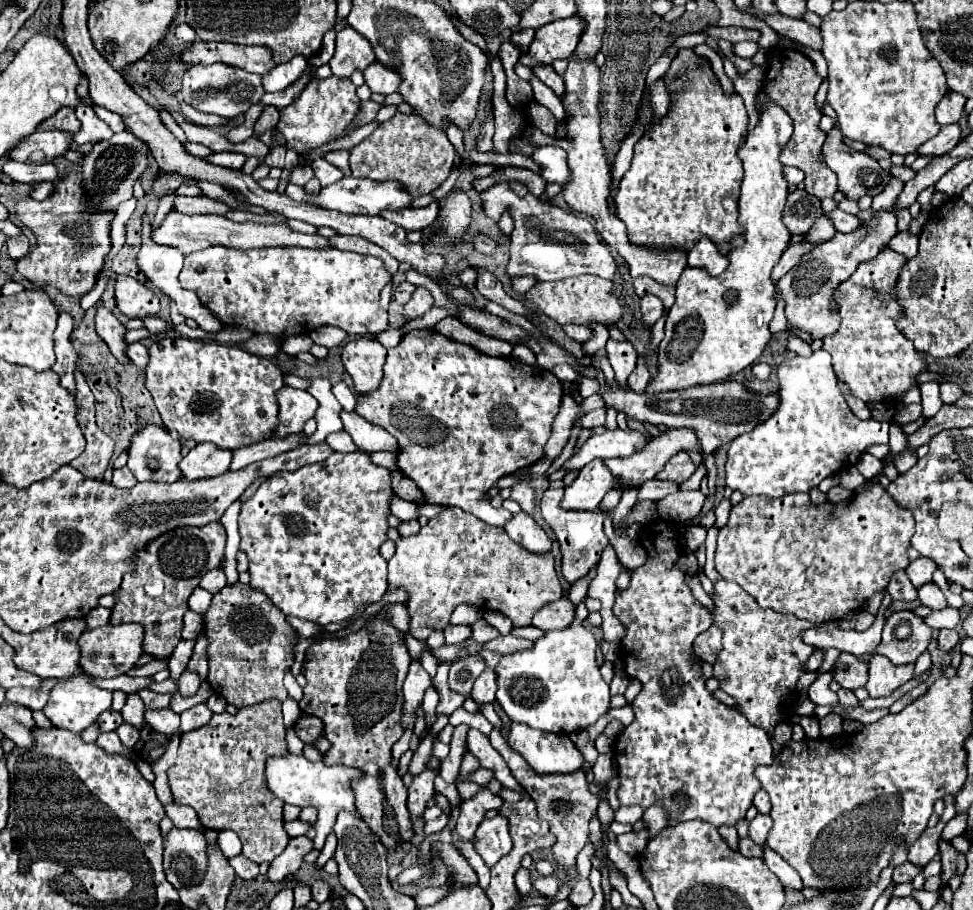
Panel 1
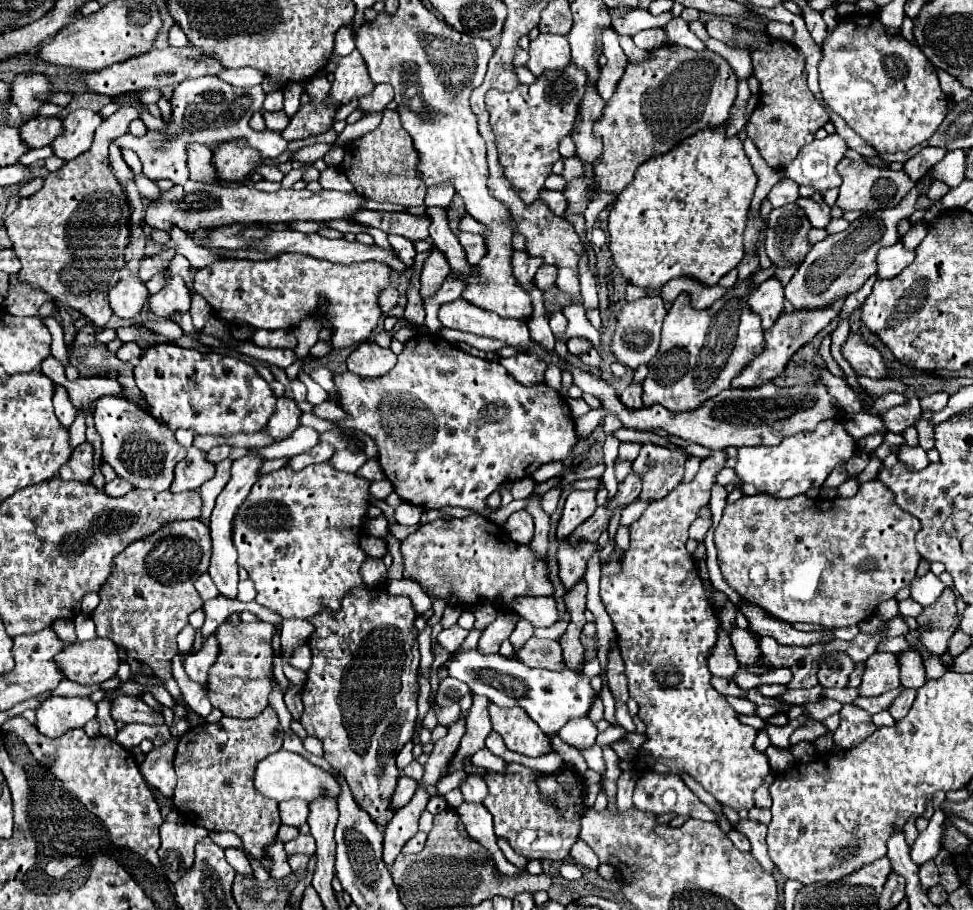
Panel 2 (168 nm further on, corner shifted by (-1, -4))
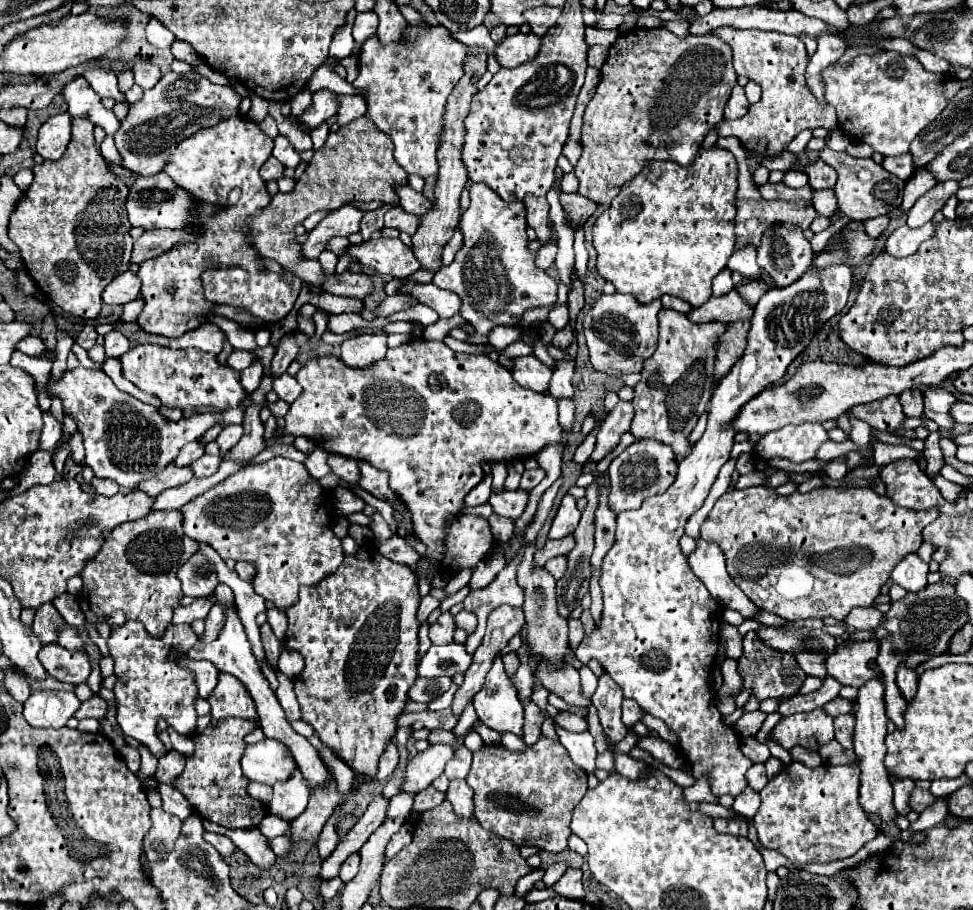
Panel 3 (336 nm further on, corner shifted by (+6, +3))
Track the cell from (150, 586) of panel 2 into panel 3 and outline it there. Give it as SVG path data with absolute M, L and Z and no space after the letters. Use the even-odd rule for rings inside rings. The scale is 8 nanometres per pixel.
M154 510L146 518L124 522L116 526L112 532L104 534L104 546L98 552L94 560L86 564L86 568L80 572L84 580L84 590L78 594L80 608L86 616L86 620L96 624L108 624L110 628L126 624L128 620L138 620L144 624L150 636L162 638L166 628L172 624L172 614L180 606L180 600L184 598L184 592L178 584L176 572L178 568L194 554L198 552L198 542L190 540L182 530L182 512L176 510Z

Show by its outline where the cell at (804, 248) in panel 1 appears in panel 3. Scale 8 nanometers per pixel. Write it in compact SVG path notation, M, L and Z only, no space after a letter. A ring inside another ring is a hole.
M730 290L724 296L712 296L706 304L694 308L690 314L686 314L692 322L734 322L734 320L752 320L754 316L754 304L748 304L738 296L736 290Z

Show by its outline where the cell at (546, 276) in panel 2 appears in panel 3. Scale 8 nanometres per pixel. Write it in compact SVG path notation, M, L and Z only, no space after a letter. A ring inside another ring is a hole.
M554 236L554 240L555 243L550 242L550 244L542 246L536 254L536 266L538 266L540 270L546 270L546 268L555 261L557 254L556 236Z

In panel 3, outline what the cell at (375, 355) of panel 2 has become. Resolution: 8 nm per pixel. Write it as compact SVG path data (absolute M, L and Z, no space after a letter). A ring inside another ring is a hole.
M360 334L342 342L342 362L350 368L366 368L386 356L384 334Z

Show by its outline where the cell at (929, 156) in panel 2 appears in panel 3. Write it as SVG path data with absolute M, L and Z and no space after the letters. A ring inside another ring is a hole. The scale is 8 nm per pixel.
M910 152L902 154L902 156L896 156L896 158L884 158L882 166L892 172L894 176L898 176L900 180L910 180L912 174L914 174L914 160L910 160Z

